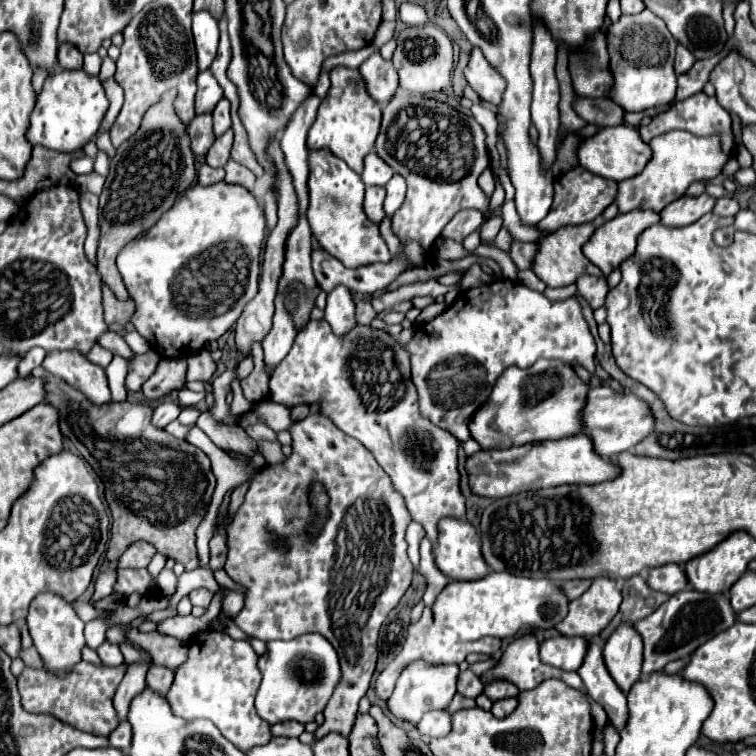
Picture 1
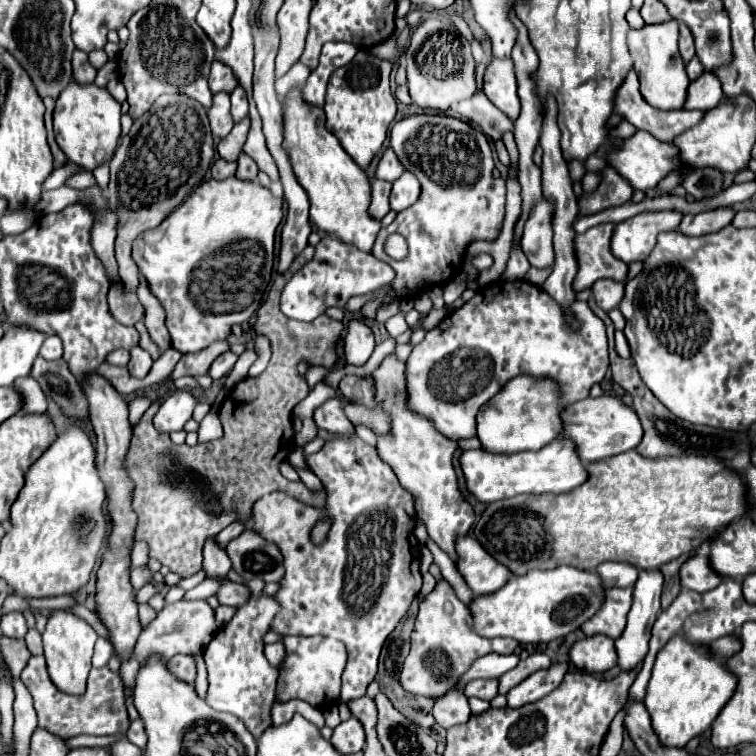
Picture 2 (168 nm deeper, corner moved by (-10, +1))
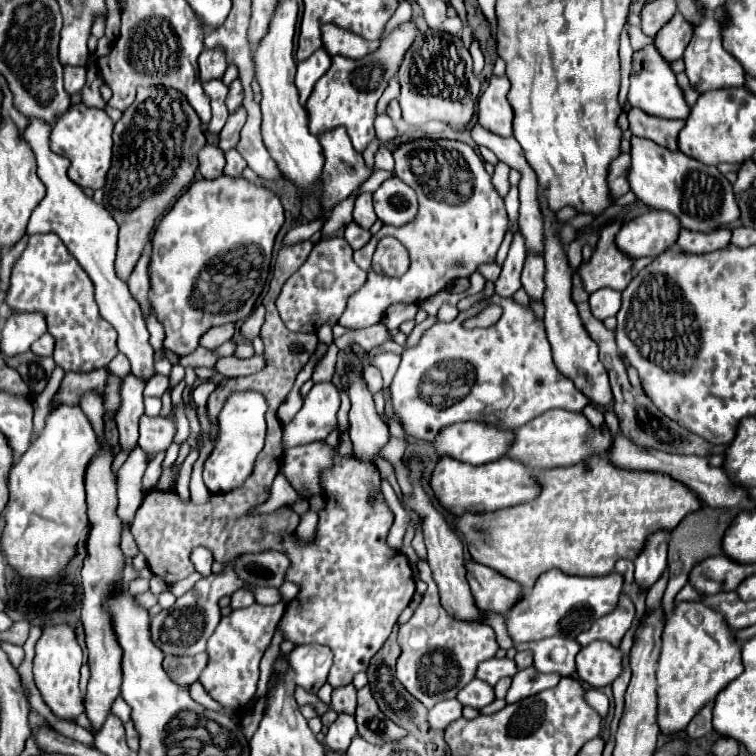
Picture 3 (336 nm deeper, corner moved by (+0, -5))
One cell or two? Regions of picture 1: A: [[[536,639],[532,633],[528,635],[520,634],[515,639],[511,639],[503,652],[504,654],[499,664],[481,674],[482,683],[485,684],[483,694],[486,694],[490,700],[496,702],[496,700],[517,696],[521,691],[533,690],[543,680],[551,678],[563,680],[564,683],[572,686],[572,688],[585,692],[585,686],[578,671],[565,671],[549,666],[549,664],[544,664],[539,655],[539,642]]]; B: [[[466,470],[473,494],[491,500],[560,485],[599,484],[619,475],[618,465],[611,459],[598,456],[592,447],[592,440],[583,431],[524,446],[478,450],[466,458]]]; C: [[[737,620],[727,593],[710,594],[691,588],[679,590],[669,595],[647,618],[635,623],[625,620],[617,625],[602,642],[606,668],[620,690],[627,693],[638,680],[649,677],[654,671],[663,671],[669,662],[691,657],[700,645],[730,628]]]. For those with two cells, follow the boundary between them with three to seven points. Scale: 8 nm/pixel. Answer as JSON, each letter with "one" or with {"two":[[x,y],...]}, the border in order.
{"A":{"two":[[485,684],[492,679],[502,678],[508,679],[521,690]]},"B":"one","C":{"two":[[634,623],[634,628],[642,641],[642,663],[640,668],[640,675],[642,677]]}}

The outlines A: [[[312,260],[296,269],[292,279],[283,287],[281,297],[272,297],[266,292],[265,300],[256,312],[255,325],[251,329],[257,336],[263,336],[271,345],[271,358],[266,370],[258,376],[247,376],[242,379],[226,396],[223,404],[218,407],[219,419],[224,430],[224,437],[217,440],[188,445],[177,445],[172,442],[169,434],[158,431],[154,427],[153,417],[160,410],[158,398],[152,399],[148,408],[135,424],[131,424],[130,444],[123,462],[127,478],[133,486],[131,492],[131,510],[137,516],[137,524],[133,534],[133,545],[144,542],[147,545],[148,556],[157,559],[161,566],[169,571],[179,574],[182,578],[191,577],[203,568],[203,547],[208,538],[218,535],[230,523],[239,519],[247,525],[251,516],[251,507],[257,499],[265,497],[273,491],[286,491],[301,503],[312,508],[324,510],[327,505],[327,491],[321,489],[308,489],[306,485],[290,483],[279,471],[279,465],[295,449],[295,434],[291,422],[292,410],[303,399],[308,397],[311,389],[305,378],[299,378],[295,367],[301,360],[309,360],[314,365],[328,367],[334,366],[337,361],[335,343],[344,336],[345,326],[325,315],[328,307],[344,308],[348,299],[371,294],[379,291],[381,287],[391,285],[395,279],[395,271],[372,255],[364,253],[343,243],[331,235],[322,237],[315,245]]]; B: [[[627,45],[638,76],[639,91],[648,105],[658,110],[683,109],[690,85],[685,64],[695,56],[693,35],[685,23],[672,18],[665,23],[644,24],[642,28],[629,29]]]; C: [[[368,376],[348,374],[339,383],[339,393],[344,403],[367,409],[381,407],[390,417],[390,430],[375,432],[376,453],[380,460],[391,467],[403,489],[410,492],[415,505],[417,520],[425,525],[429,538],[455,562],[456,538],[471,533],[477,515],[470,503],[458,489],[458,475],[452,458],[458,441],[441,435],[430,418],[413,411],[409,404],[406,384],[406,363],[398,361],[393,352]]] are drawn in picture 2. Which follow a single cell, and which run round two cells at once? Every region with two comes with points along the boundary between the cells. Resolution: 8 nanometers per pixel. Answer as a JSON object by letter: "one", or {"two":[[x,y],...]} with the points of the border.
{"A":{"two":[[281,297],[279,308],[291,318],[308,321],[322,313],[324,314]]},"B":{"two":[[679,22],[678,51],[685,63]]},"C":"one"}

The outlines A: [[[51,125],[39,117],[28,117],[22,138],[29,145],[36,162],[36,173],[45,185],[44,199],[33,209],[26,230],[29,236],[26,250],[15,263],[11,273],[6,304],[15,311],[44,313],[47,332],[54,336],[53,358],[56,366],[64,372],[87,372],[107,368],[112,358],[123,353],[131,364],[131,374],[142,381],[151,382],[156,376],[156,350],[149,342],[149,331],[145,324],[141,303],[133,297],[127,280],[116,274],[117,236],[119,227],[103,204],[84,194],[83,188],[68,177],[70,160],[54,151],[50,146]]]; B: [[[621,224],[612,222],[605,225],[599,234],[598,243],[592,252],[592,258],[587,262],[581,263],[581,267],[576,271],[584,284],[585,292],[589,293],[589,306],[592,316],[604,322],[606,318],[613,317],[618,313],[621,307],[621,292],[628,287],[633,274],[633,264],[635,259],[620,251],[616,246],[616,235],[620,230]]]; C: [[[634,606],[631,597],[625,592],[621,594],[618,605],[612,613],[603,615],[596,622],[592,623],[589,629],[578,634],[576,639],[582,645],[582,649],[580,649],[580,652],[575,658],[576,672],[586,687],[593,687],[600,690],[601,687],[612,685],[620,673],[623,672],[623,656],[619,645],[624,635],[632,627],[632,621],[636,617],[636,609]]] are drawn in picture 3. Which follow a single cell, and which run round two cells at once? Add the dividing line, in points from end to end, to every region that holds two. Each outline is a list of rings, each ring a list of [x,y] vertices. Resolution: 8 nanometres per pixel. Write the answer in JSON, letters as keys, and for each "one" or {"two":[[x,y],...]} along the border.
{"A":{"two":[[29,236],[53,232],[85,270],[94,288],[99,314],[115,330],[119,351]]},"B":{"two":[[620,292],[613,288],[603,287],[589,294]]},"C":{"two":[[582,646],[601,639],[618,647]]}}

